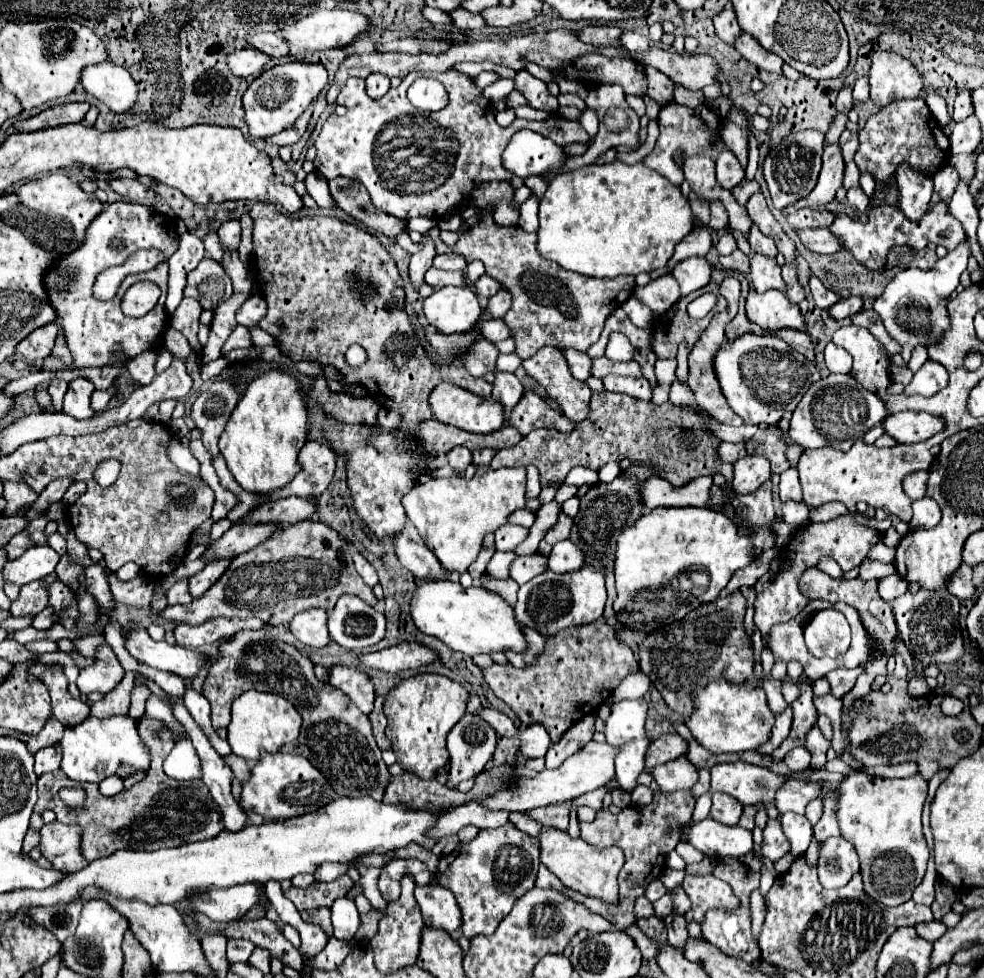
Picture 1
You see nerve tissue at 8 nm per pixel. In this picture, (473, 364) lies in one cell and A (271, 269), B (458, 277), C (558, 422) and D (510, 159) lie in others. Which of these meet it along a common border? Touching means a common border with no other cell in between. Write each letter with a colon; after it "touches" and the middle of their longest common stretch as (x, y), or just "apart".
A: touches (470, 373)
B: apart
C: apart
D: apart

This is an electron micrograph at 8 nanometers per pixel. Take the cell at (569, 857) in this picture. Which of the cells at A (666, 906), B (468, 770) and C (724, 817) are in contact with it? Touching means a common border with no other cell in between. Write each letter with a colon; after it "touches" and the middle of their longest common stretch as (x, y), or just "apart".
A: apart
B: apart
C: apart

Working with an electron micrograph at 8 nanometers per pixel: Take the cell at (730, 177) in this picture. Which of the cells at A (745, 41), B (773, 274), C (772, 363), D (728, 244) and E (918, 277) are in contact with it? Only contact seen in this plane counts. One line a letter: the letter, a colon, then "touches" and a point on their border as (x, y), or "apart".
A: apart
B: apart
C: apart
D: apart
E: apart

